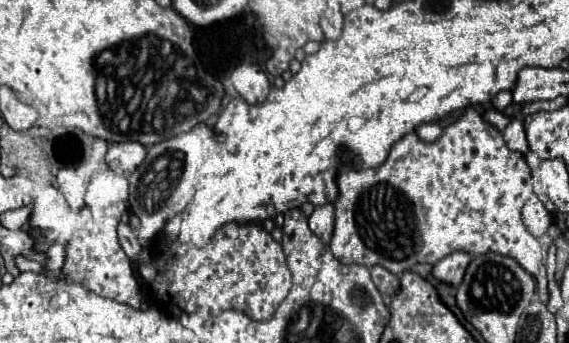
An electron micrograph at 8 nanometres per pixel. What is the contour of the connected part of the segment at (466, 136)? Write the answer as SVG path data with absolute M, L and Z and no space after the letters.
M469 107L459 121L447 125L437 141L423 143L415 133L409 133L393 145L385 165L377 169L353 169L353 165L345 165L337 183L339 197L333 203L337 219L329 247L341 263L365 267L383 265L391 273L401 275L415 263L437 263L451 251L467 251L471 255L495 251L515 259L539 281L541 289L547 285L541 245L521 221L521 207L533 195L531 169L521 153L511 151L505 145L501 131L491 123L485 123L473 107Z

